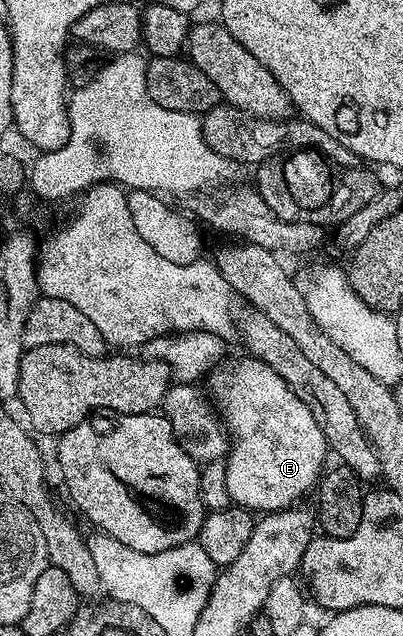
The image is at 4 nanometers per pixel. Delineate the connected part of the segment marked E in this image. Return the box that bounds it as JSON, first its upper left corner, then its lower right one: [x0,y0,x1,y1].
[207,356,331,512]

